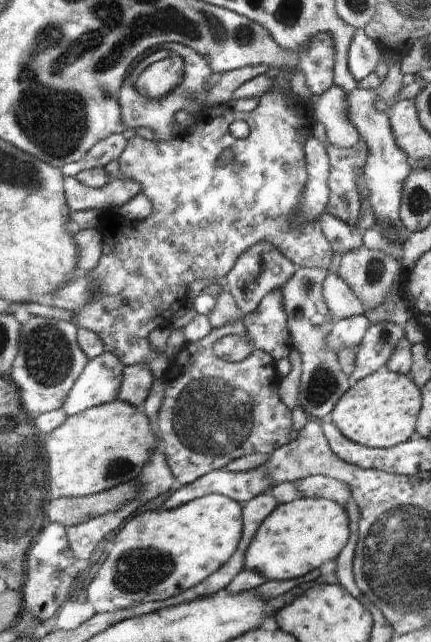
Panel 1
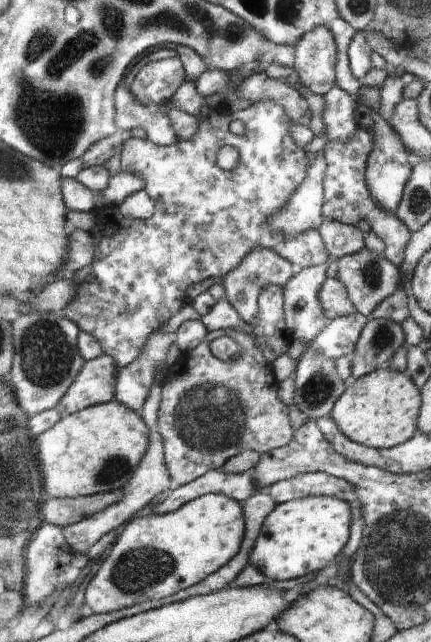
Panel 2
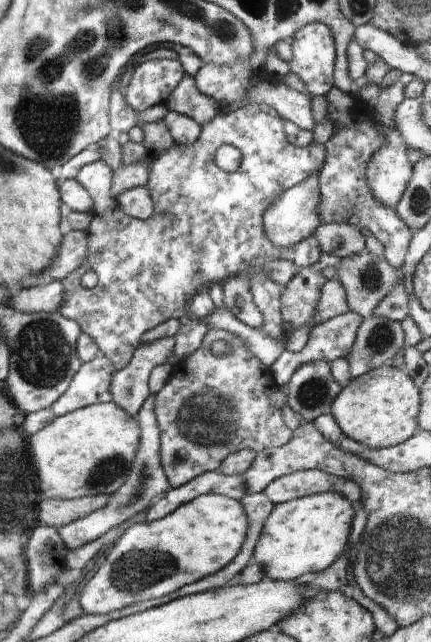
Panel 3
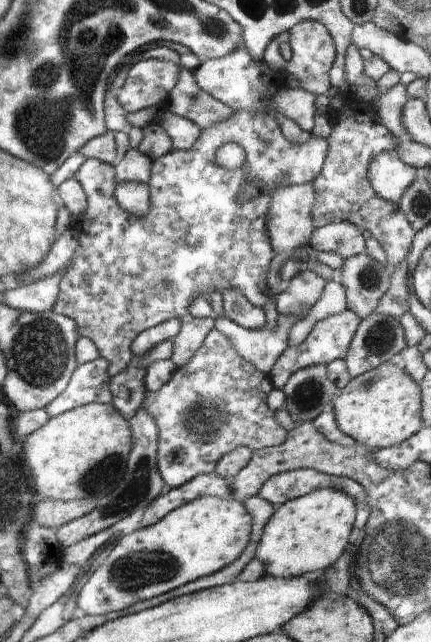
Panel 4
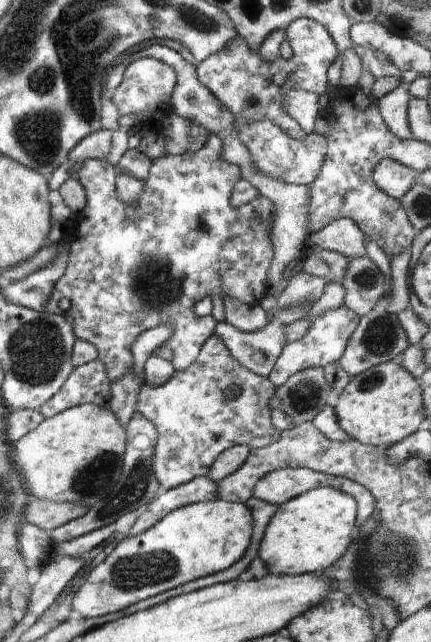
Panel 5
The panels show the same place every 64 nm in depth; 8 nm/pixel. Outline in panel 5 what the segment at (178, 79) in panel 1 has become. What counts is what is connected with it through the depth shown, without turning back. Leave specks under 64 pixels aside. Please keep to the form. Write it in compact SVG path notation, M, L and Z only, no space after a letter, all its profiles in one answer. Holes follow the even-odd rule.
M150 57L138 59L129 64L123 72L122 82L112 94L112 104L116 106L120 116L138 116L140 122L134 127L145 137L151 132L162 131L167 116L173 112L172 94L176 86L177 75L172 65Z

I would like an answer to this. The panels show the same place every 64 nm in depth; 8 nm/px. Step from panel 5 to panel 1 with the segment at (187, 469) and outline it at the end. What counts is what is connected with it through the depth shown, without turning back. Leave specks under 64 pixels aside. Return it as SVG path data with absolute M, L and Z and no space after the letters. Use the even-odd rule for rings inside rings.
M236 319L235 321L230 321L229 323L223 324L222 326L211 328L209 333L201 338L198 342L185 343L181 348L181 351L169 361L169 365L166 370L182 370L178 376L174 376L168 384L165 384L165 395L160 405L159 411L157 412L156 419L156 435L162 442L162 450L166 457L166 462L172 471L172 474L175 476L177 486L183 486L194 482L197 478L204 476L206 473L216 469L224 469L225 466L232 462L235 458L240 458L246 456L247 454L252 453L266 453L271 454L277 448L284 446L288 441L290 441L289 434L293 429L293 420L291 410L280 400L279 395L279 386L281 383L282 377L279 376L277 370L275 369L275 359L272 356L264 351L254 350L252 354L249 354L247 358L239 362L229 362L221 357L218 357L214 353L215 341L220 340L223 336L228 334L239 334L240 336L245 337L247 333L247 328L243 319Z

